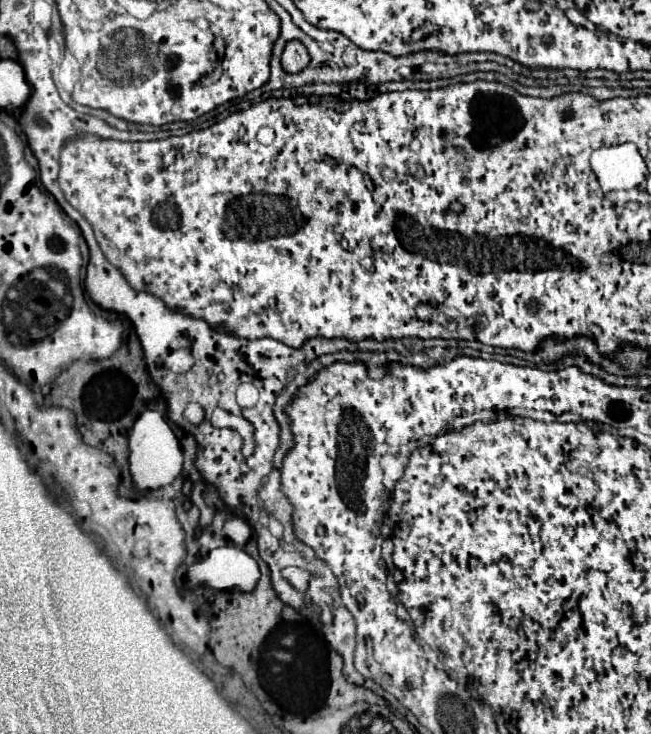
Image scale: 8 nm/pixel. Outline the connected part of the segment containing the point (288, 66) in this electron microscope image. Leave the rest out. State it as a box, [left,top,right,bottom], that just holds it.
[281,40,309,74]

